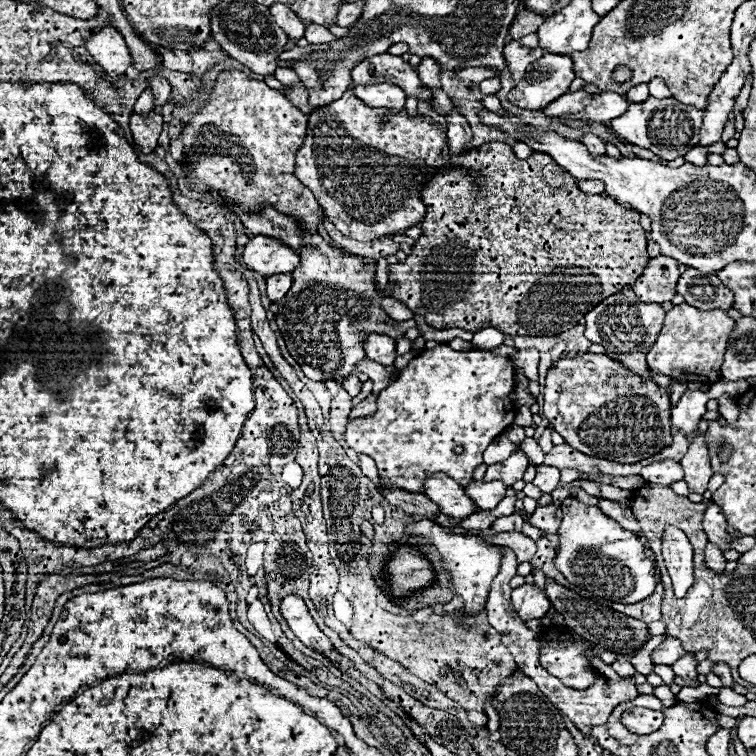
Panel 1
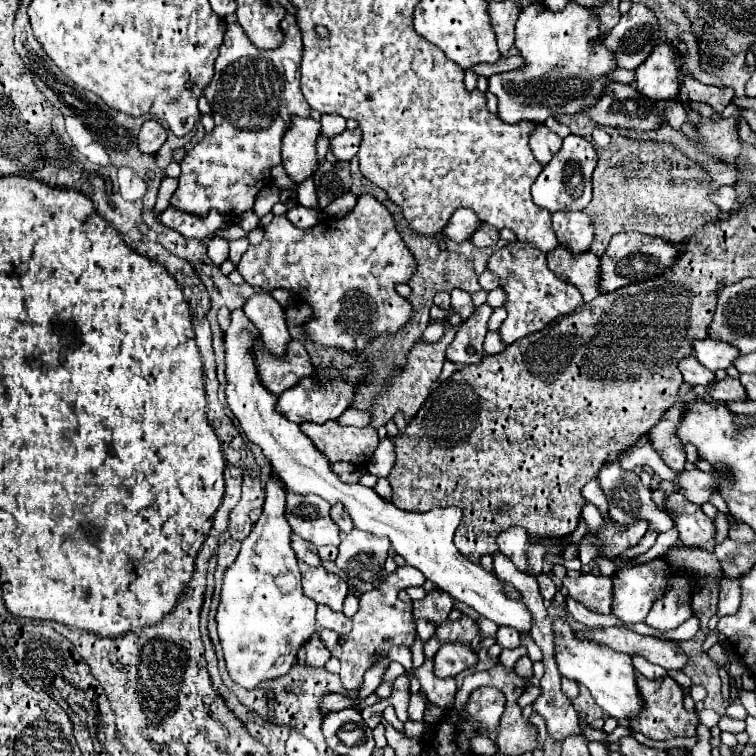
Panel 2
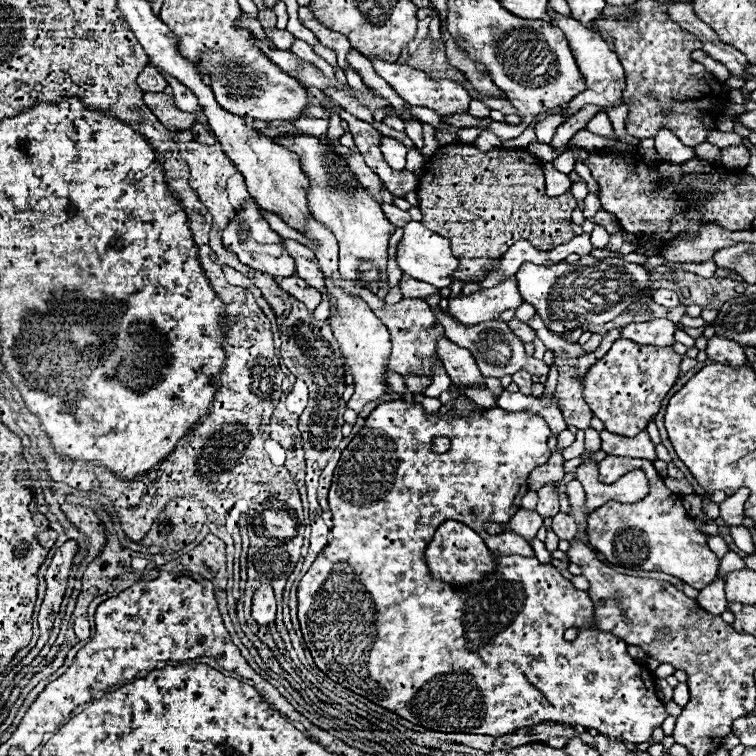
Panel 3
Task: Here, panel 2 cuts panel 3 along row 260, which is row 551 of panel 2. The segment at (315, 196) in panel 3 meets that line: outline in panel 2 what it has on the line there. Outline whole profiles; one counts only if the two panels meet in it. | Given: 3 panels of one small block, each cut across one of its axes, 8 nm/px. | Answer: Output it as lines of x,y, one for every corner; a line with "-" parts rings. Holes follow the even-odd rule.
354,528
348,534
342,534
340,552
336,558
336,566
344,570
350,578
350,582
360,590
368,592
384,580
384,560
388,556
388,540
372,536
368,532
362,532

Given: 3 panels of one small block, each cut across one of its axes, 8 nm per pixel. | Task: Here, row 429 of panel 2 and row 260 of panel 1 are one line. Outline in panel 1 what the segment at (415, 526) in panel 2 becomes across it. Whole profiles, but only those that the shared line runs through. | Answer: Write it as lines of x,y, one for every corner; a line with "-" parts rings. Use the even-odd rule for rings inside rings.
254,236
244,246
242,262
258,272
260,276
268,278
272,274
290,274
300,264
300,256
284,246
282,242
266,236

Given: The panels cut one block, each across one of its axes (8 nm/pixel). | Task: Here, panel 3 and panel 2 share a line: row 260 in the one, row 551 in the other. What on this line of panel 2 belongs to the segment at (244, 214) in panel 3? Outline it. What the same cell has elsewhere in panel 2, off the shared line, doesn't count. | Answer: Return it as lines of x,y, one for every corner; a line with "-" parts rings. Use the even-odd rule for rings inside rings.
270,476
262,516
242,542
236,562
224,574
216,612
228,672
234,682
248,690
264,680
284,676
296,664
298,648
316,632
316,604
300,588
300,568
290,546
292,528
288,528
284,506
286,488

